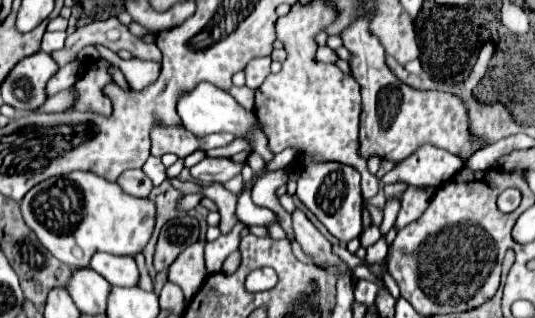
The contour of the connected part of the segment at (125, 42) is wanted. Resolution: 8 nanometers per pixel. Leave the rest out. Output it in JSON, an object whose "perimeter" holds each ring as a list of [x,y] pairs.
{"perimeter":[[[118,18],[92,22],[88,26],[78,28],[74,34],[66,38],[66,44],[64,44],[66,48],[54,52],[52,58],[60,66],[64,66],[66,62],[72,62],[84,46],[90,46],[90,44],[100,44],[114,52],[128,50],[132,52],[132,56],[140,56],[144,60],[156,60],[156,62],[162,60],[162,54],[154,42],[144,42],[142,38],[132,36],[128,28],[118,22]]]}

